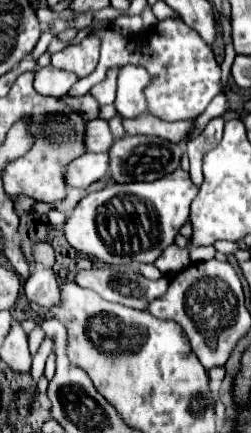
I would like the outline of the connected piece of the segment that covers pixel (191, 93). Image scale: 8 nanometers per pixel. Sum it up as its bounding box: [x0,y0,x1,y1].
[69,19,221,121]

